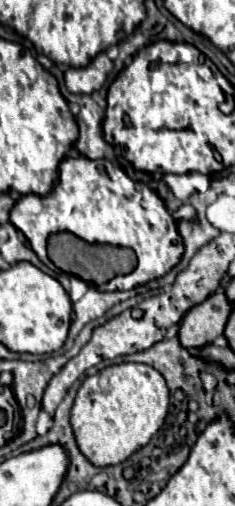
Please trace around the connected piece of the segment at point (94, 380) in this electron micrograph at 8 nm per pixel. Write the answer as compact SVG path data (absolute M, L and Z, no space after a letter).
M115 364L85 378L71 410L71 426L87 460L95 466L111 466L145 446L163 426L167 412L169 388L155 368L147 364Z

